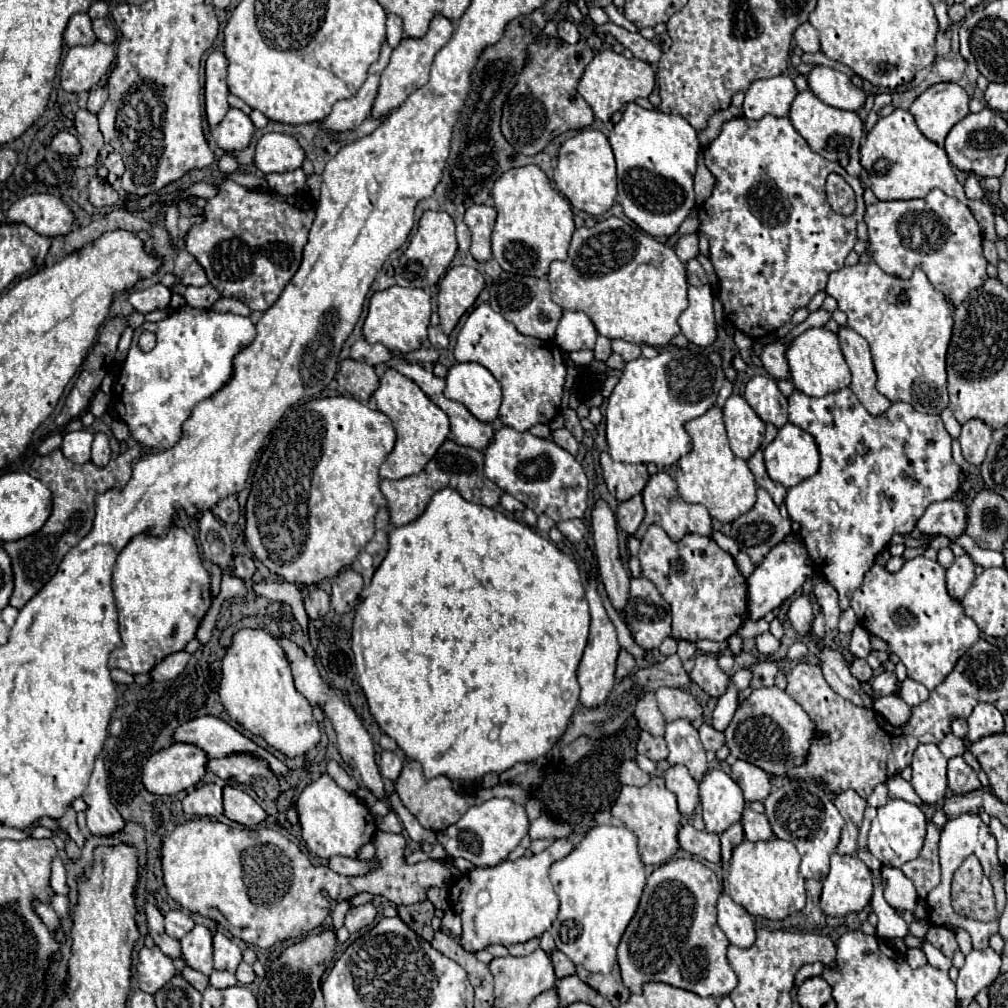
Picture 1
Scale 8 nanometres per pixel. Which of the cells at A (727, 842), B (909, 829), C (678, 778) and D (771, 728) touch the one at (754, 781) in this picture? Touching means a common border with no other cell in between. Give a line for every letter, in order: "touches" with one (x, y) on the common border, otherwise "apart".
A: apart
B: apart
C: apart
D: touches (753, 764)

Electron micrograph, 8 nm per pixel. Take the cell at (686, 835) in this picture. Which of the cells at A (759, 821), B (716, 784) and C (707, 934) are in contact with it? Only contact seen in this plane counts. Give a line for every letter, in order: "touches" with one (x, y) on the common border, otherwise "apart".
A: apart
B: touches (712, 832)
C: touches (697, 858)

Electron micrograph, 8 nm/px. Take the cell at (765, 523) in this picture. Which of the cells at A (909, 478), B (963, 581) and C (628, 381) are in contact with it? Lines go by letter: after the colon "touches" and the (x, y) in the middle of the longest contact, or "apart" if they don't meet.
A: touches (790, 519)
B: apart
C: apart

